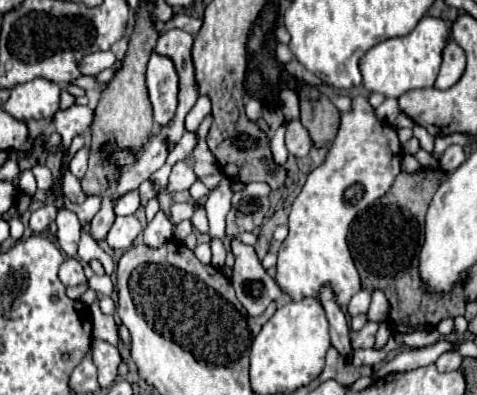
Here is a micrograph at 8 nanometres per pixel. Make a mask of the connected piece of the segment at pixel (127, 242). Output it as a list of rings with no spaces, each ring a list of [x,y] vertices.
[[[129,215],[129,217],[117,217],[105,241],[109,243],[111,249],[121,249],[121,251],[125,251],[125,249],[129,249],[129,247],[133,245],[135,237],[137,237],[141,231],[143,231],[143,227],[141,227],[141,223],[137,221],[137,217],[133,217],[133,215]]]

